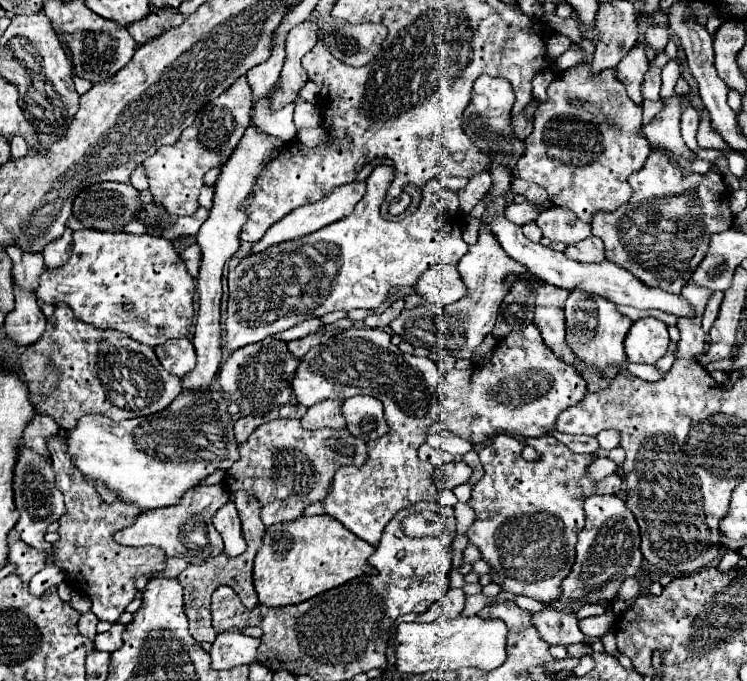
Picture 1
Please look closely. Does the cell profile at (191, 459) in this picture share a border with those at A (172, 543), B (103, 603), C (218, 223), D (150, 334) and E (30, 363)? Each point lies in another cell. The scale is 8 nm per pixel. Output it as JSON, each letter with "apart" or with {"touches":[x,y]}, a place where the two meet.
{"A":{"touches":[172,504]},"B":{"touches":[97,479]},"C":{"touches":[197,389]},"D":"apart","E":{"touches":[125,419]}}

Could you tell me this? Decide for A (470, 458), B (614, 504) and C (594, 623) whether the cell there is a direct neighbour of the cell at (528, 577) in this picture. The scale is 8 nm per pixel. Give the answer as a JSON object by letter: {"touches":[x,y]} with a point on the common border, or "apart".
{"A":{"touches":[482,467]},"B":{"touches":[577,535]},"C":"apart"}

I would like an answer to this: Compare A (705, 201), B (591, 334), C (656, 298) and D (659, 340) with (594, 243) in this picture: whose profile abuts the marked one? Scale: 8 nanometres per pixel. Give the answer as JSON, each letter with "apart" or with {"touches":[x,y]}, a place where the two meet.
{"A":{"touches":[602,243]},"B":"apart","C":{"touches":[581,262]},"D":"apart"}

